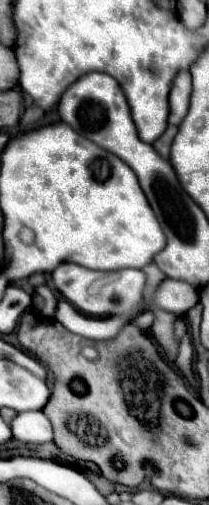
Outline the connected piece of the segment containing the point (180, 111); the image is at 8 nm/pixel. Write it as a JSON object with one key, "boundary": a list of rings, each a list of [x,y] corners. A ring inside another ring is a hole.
{"boundary":[[[179,71],[173,79],[171,93],[169,93],[169,123],[179,125],[181,119],[187,115],[189,109],[189,95],[191,95],[191,75],[189,71]]]}

